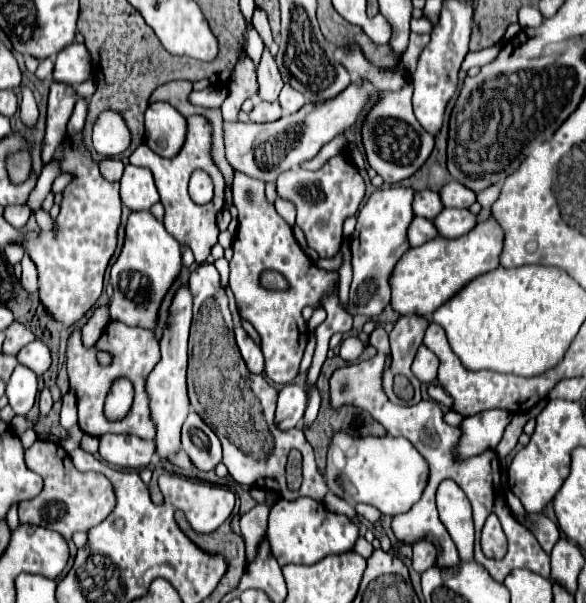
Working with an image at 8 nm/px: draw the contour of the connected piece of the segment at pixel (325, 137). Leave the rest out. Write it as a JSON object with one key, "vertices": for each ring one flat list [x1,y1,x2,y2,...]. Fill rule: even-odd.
{"vertices":[[356,79,344,95,330,99,330,103,308,103,302,111,282,117,272,123,240,123,240,121,224,121,224,147,226,161,234,171,240,171,248,177,260,179,264,183,274,183,280,173,288,169,298,169,302,163,310,161,318,155,322,145,326,145,336,133,346,131,356,123,358,117,368,107,368,87,366,81]]}

